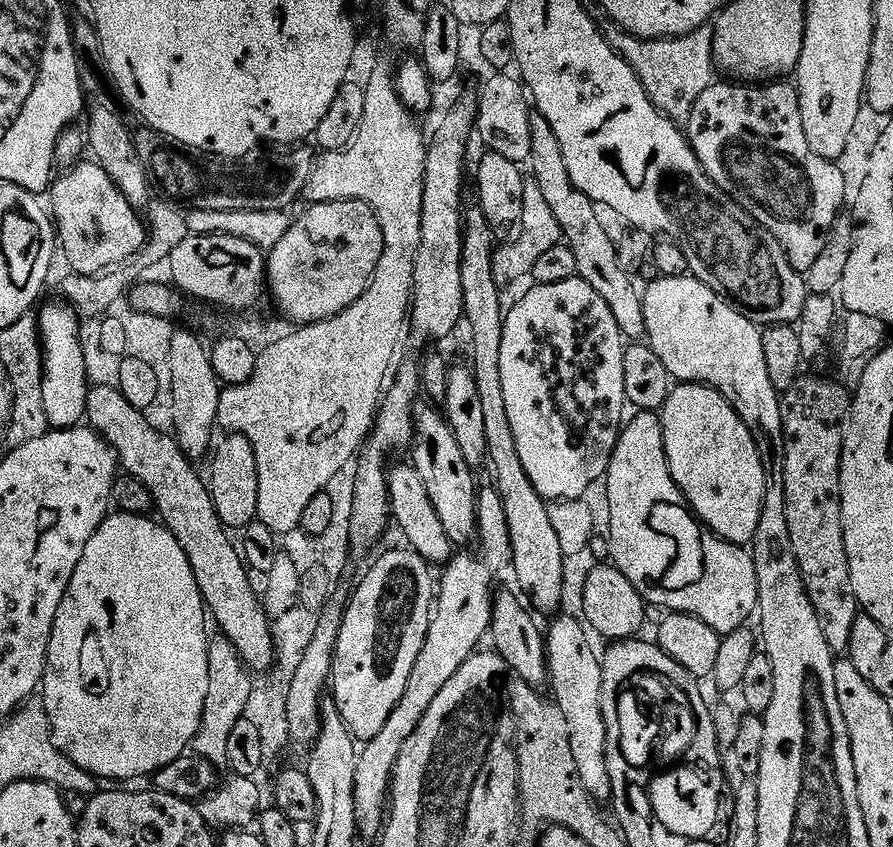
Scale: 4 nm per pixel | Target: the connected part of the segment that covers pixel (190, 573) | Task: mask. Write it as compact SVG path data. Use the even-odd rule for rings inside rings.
M116 510L100 523L94 538L86 542L86 550L82 550L82 562L78 562L74 570L74 578L70 578L70 586L58 606L58 614L54 618L54 626L48 643L42 681L42 693L44 692L42 703L50 718L52 741L62 754L69 756L74 763L82 766L82 770L86 770L100 782L140 780L143 776L152 778L156 772L185 755L193 747L193 740L199 732L203 710L206 707L210 667L207 661L210 620L206 615L206 605L198 590L194 570L190 570L186 550L182 550L178 538L174 538L174 534L170 534L170 530L165 528L163 523L153 520L148 516L135 516L129 512Z

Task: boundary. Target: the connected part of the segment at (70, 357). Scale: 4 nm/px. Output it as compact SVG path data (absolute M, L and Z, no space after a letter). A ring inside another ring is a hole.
M52 304L38 312L40 338L44 354L44 381L42 382L42 406L46 410L49 429L77 427L88 415L90 381L86 363L86 351L80 345L81 317L75 307Z

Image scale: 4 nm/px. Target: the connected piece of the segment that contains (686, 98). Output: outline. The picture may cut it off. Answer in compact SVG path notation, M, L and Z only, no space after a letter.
M605 19L603 23L599 25L599 29L606 38L606 42L639 74L646 94L650 94L657 110L671 120L687 121L688 115L692 113L694 102L698 102L700 95L714 82L713 25L704 24L688 36L642 40L638 36L631 36L625 28L620 28L612 20Z

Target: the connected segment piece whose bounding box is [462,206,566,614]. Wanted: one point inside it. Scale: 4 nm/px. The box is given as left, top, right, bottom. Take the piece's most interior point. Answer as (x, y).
(537, 558)

